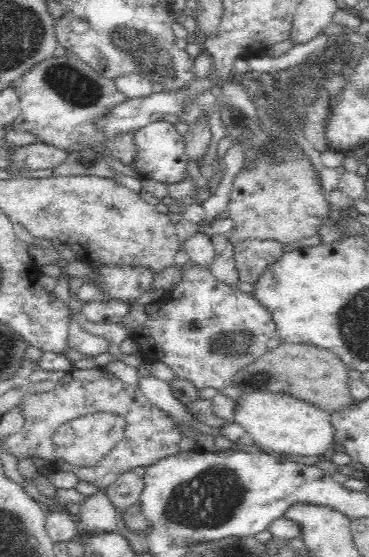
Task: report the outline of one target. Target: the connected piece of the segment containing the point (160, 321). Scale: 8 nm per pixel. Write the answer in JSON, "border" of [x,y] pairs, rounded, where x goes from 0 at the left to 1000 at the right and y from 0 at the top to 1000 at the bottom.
{"border":[[[526,474],[512,483],[491,490],[485,501],[485,512],[480,519],[466,524],[466,539],[453,540],[453,544],[436,551],[415,546],[360,546],[360,555],[355,562],[339,569],[336,578],[350,583],[352,592],[358,594],[350,607],[360,609],[363,614],[374,619],[371,632],[360,634],[358,639],[371,639],[371,646],[409,646],[409,648],[436,648],[447,652],[466,666],[477,671],[482,680],[501,680],[515,684],[526,693],[539,700],[556,695],[580,695],[596,697],[607,691],[621,691],[629,688],[629,677],[675,650],[683,650],[699,637],[718,634],[718,630],[751,623],[762,614],[762,600],[756,598],[753,583],[745,580],[745,575],[734,569],[734,560],[724,555],[724,549],[696,537],[691,531],[669,530],[659,526],[645,517],[626,515],[599,508],[572,488],[569,478],[561,474]]]}

